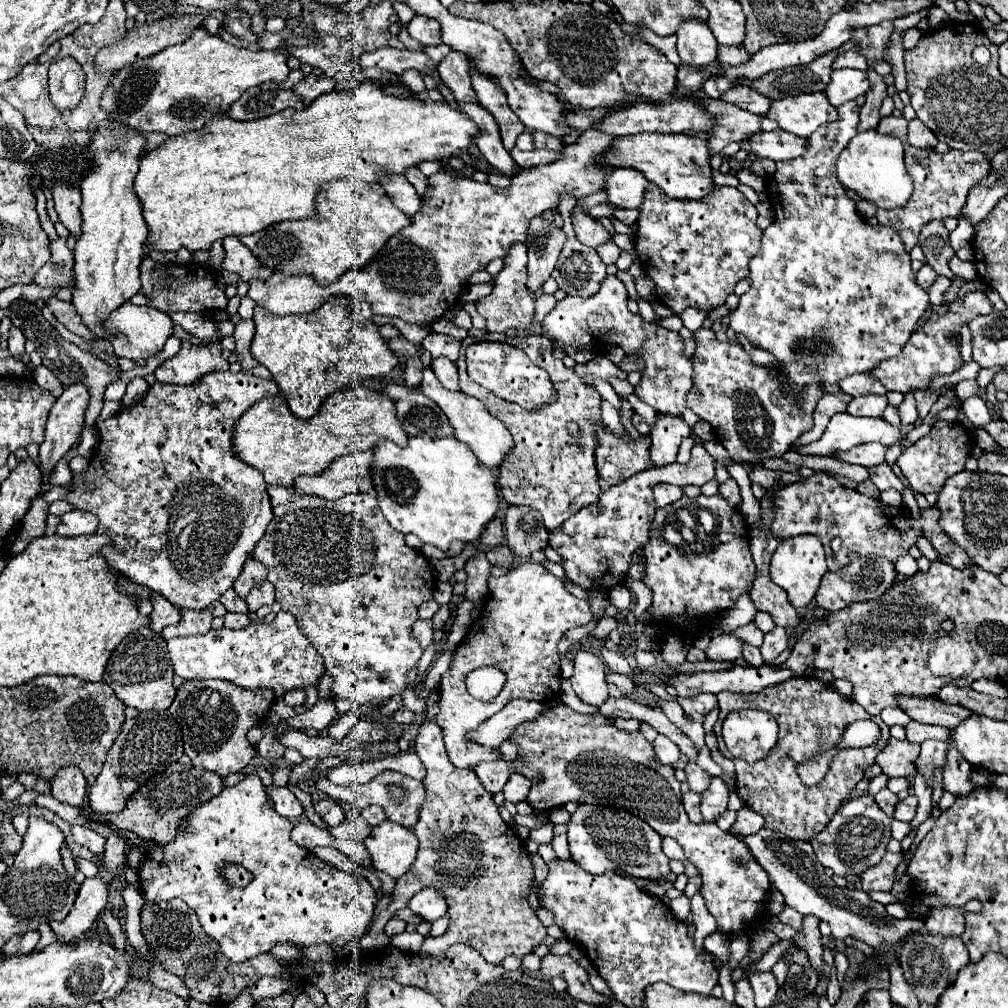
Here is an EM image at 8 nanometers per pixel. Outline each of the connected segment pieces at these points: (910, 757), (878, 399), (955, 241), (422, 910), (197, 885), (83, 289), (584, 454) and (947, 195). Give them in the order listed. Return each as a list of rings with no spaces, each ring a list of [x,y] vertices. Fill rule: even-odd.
[[[889,738],[883,752],[877,756],[877,764],[881,766],[883,774],[889,778],[895,776],[911,776],[915,774],[915,760],[919,756],[921,746],[913,744],[909,740],[895,740]]]
[[[865,394],[865,396],[853,398],[847,412],[851,412],[853,416],[881,418],[885,408],[887,408],[887,396],[885,394]]]
[[[959,218],[959,226],[949,234],[949,244],[957,252],[961,248],[971,248],[973,240],[973,228],[967,224],[965,218]]]
[[[423,888],[419,890],[411,900],[409,900],[409,908],[421,916],[427,922],[435,922],[437,918],[445,916],[447,912],[447,902],[445,896],[435,890],[435,888]]]
[[[249,774],[249,776],[247,776],[245,780],[241,780],[237,786],[225,788],[219,796],[215,796],[215,798],[211,798],[209,802],[205,802],[203,806],[195,808],[195,810],[189,814],[187,832],[177,834],[177,838],[175,838],[171,844],[167,844],[165,848],[157,846],[155,850],[151,850],[151,852],[145,856],[145,860],[143,860],[143,864],[141,864],[141,870],[139,870],[139,882],[141,882],[143,898],[145,898],[145,900],[171,900],[171,898],[181,898],[183,902],[187,902],[189,908],[195,910],[195,914],[197,914],[197,918],[199,918],[199,922],[201,922],[201,926],[203,926],[203,930],[221,946],[221,952],[223,952],[231,962],[237,962],[237,964],[239,964],[239,962],[245,962],[245,960],[251,960],[251,958],[255,958],[255,956],[259,956],[259,954],[263,954],[263,952],[269,952],[269,950],[271,950],[275,944],[279,944],[279,942],[293,942],[295,946],[309,946],[309,944],[327,942],[327,944],[333,946],[333,950],[337,952],[337,956],[343,956],[345,952],[341,950],[341,946],[347,944],[347,942],[353,940],[353,938],[363,936],[363,934],[367,932],[367,926],[369,926],[369,922],[371,922],[371,916],[373,916],[373,910],[375,910],[375,904],[377,904],[377,894],[375,894],[373,886],[371,886],[365,878],[355,878],[353,874],[341,872],[341,870],[329,866],[327,862],[319,860],[319,858],[317,858],[315,854],[311,854],[309,850],[305,850],[305,848],[293,844],[291,838],[289,838],[291,828],[293,828],[293,824],[291,824],[287,818],[279,816],[273,808],[269,808],[269,804],[267,804],[267,794],[265,794],[265,788],[263,788],[263,782],[259,780],[259,776],[257,776],[257,774]],[[225,862],[245,866],[245,868],[253,874],[253,880],[251,880],[245,888],[233,888],[233,886],[229,886],[229,884],[225,882],[225,878],[219,874],[219,870],[223,868]]]
[[[111,122],[113,130],[95,130],[91,140],[93,168],[81,180],[83,194],[81,216],[83,234],[75,246],[75,284],[73,306],[83,324],[93,332],[95,340],[109,338],[105,320],[111,310],[119,308],[141,288],[139,264],[149,236],[141,214],[141,204],[133,192],[133,176],[139,170],[139,156],[145,152],[145,140],[137,130]]]
[[[469,336],[462,341],[462,350],[457,366],[459,366],[459,380],[461,392],[481,400],[491,416],[501,420],[513,436],[513,450],[503,458],[499,468],[499,490],[509,504],[531,506],[543,516],[543,524],[547,530],[561,526],[567,518],[571,518],[579,508],[597,504],[599,502],[599,482],[597,482],[597,468],[595,468],[595,422],[601,418],[599,402],[601,396],[595,388],[583,384],[583,380],[567,368],[561,360],[553,358],[553,342],[543,336],[529,336],[523,340],[513,340],[515,346],[525,350],[529,360],[539,368],[551,374],[551,382],[557,390],[557,402],[545,406],[541,410],[529,412],[513,402],[497,398],[493,392],[485,390],[483,386],[475,384],[467,376],[465,348],[473,342]],[[567,422],[579,424],[579,436],[569,434]]]
[[[887,116],[881,118],[877,130],[881,134],[893,134],[903,142],[905,148],[905,166],[907,172],[913,176],[915,182],[915,192],[911,196],[911,200],[907,202],[907,206],[897,208],[897,210],[877,210],[877,220],[881,226],[889,226],[893,228],[903,244],[905,250],[909,252],[919,238],[921,228],[931,222],[931,220],[945,220],[947,216],[959,216],[961,208],[965,204],[967,192],[969,188],[973,188],[979,180],[983,180],[983,176],[987,176],[989,172],[989,160],[981,154],[981,152],[961,152],[961,150],[949,150],[949,152],[935,152],[931,148],[923,150],[923,148],[913,148],[907,142],[907,120],[905,118],[895,118],[895,116]]]

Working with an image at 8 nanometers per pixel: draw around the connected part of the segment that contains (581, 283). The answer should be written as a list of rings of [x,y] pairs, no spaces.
[[[569,212],[561,214],[561,218],[567,242],[553,270],[553,278],[569,296],[593,296],[593,292],[599,292],[601,282],[607,276],[605,264],[593,248],[587,248],[577,240]]]

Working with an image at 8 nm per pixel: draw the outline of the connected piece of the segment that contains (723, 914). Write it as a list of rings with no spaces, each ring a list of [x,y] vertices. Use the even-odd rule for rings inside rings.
[[[559,704],[555,708],[547,708],[539,720],[519,724],[511,738],[517,744],[517,758],[527,760],[523,768],[519,768],[519,774],[525,778],[533,780],[533,786],[527,796],[527,804],[535,810],[547,812],[551,808],[563,806],[565,802],[587,802],[587,804],[605,804],[605,806],[615,806],[623,808],[635,816],[641,816],[659,836],[671,836],[679,842],[683,848],[685,856],[689,862],[693,862],[699,868],[703,886],[701,894],[705,898],[705,906],[709,914],[717,920],[719,932],[739,932],[743,930],[745,923],[756,921],[757,917],[766,914],[765,894],[771,888],[771,882],[767,880],[767,872],[751,860],[751,852],[747,852],[747,846],[737,840],[735,836],[721,832],[717,824],[703,822],[703,824],[693,824],[687,818],[687,812],[681,802],[681,784],[675,778],[675,770],[671,766],[659,764],[659,758],[655,756],[653,744],[643,738],[641,732],[625,732],[617,730],[613,722],[609,722],[601,714],[579,714],[571,710],[565,704]],[[537,774],[543,774],[545,778],[537,782]]]

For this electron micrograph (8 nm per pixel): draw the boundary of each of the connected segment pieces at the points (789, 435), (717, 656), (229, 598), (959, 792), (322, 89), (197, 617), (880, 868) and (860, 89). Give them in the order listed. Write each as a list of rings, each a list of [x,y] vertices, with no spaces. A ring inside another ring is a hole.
[[[699,328],[693,332],[697,342],[693,362],[693,388],[687,394],[687,408],[691,408],[701,420],[709,422],[715,430],[715,438],[729,450],[735,462],[757,464],[765,458],[785,454],[795,440],[813,428],[813,410],[823,396],[823,384],[811,384],[803,398],[803,408],[787,400],[779,376],[767,366],[753,364],[751,356],[741,344],[719,342],[713,328]]]
[[[721,634],[711,638],[705,656],[707,660],[737,660],[741,656],[741,638],[731,634]]]
[[[229,588],[229,590],[219,598],[219,602],[227,608],[227,612],[245,612],[245,614],[249,612],[245,600],[239,598],[239,596],[233,592],[233,588]]]
[[[957,748],[947,750],[947,768],[943,770],[943,788],[955,796],[967,796],[975,790],[975,786],[969,782],[971,776],[971,764],[959,756]]]
[[[309,74],[305,76],[299,84],[293,86],[293,90],[303,98],[305,104],[311,104],[315,98],[319,98],[321,94],[327,94],[327,92],[333,92],[335,90],[335,82],[327,76],[315,76],[315,74]]]
[[[179,610],[183,612],[183,618],[175,626],[167,626],[161,634],[165,640],[175,636],[195,636],[205,634],[211,628],[211,614],[209,610]]]
[[[887,852],[883,856],[883,860],[879,864],[875,864],[875,868],[867,868],[867,872],[863,872],[861,878],[861,888],[865,892],[873,892],[873,890],[881,890],[881,892],[889,892],[893,882],[895,882],[895,870],[899,868],[899,864],[903,862],[903,854],[891,854]]]
[[[843,68],[843,70],[833,70],[825,94],[831,106],[841,106],[847,100],[855,100],[859,94],[865,94],[867,90],[869,90],[869,80],[865,72]]]

